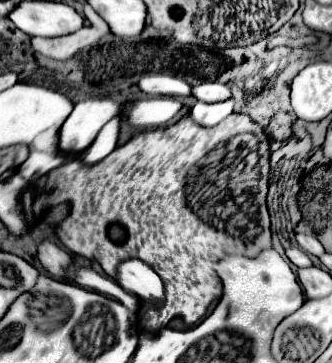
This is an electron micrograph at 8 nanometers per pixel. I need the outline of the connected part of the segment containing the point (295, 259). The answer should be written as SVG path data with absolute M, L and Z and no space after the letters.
M286 248L286 256L290 258L290 262L292 264L296 264L298 268L306 268L306 266L310 266L312 262L310 262L310 258L308 258L308 254L306 252L302 252L300 248Z

